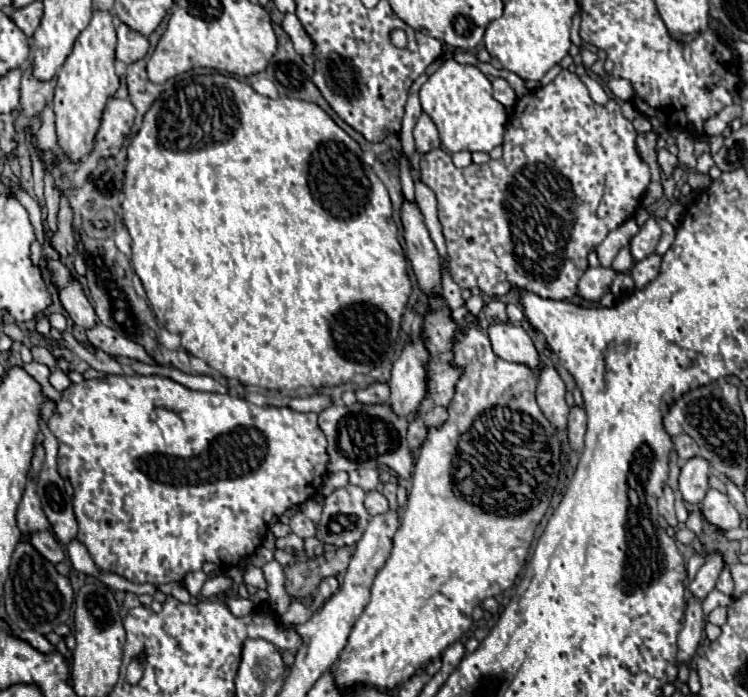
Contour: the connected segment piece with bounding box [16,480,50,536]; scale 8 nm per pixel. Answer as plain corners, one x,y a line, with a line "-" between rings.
30,480
30,486
24,492
22,502
18,506
18,512
16,512
16,520
18,520
18,528
20,528
22,536
30,536
34,532
50,530
50,524
46,520
46,514
42,512
42,506
40,506
36,492
32,490
34,488
32,484
36,484
36,482

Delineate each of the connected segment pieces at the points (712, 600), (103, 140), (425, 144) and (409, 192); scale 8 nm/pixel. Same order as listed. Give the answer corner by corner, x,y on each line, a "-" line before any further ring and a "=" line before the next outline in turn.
712,590
712,592
706,596
706,600
702,602
702,610
704,610
704,614
708,616
714,608
718,608
718,606
730,606
730,604
732,604
732,596
726,596
726,594
718,592
718,590
=
110,98
102,122
95,137
95,145
89,156
82,159
80,170
76,170
70,178
76,188
82,186
84,178
91,174
96,168
101,158
116,156
123,145
125,138
130,134
130,128
134,124
136,108
132,106
130,100
120,100
120,98
=
422,112
414,126
414,140
416,140
416,152
418,154
428,154
434,148
440,148
440,138
438,130
434,128
432,120
=
400,162
400,182
402,182
402,192
408,202
414,202
414,180
410,174
410,168
406,162

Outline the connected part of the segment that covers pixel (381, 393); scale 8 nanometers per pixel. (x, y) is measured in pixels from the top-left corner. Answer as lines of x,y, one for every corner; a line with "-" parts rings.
374,382
364,390
356,390
356,398
364,404
384,404
390,398
390,386
388,382

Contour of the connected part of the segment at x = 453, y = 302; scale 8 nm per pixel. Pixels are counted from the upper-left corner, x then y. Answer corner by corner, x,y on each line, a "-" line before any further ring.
444,278
444,282
442,282
442,298
444,298
444,302
454,310
454,308
460,308
460,306
464,306
464,300
462,300
462,296
460,296
460,288
458,288
458,284
452,280
452,278

